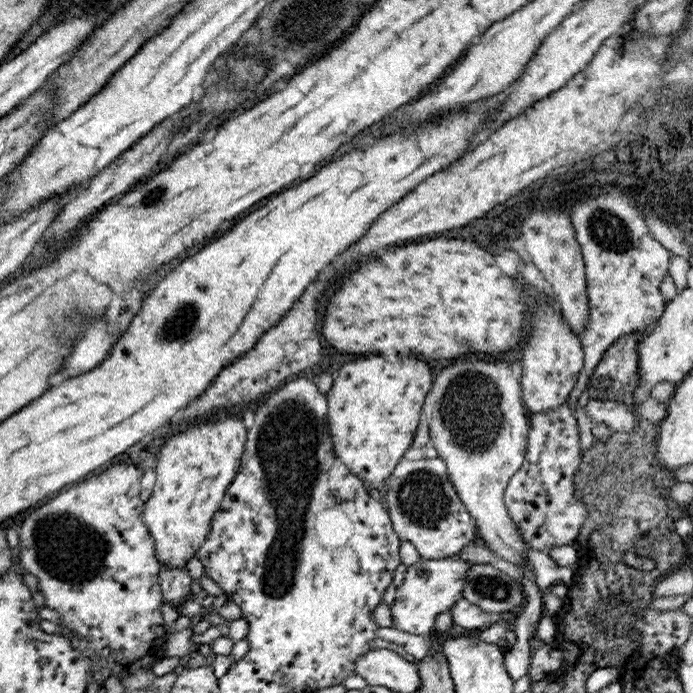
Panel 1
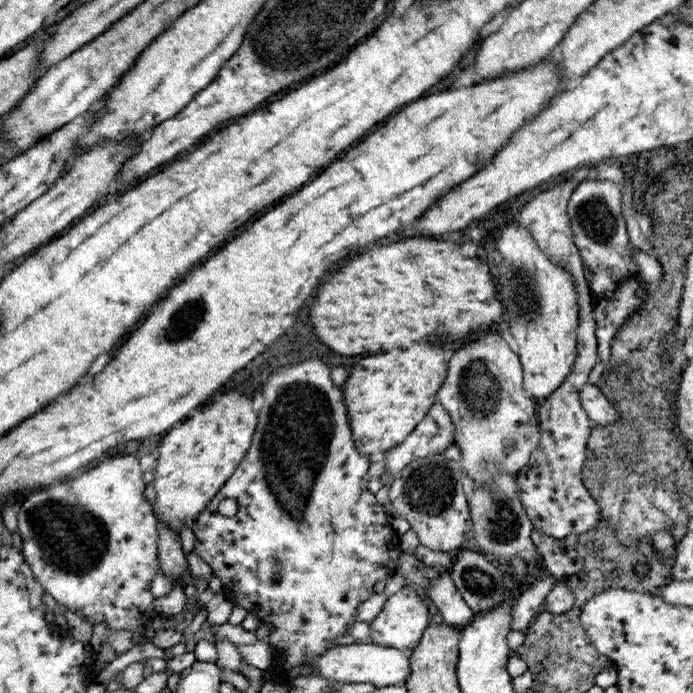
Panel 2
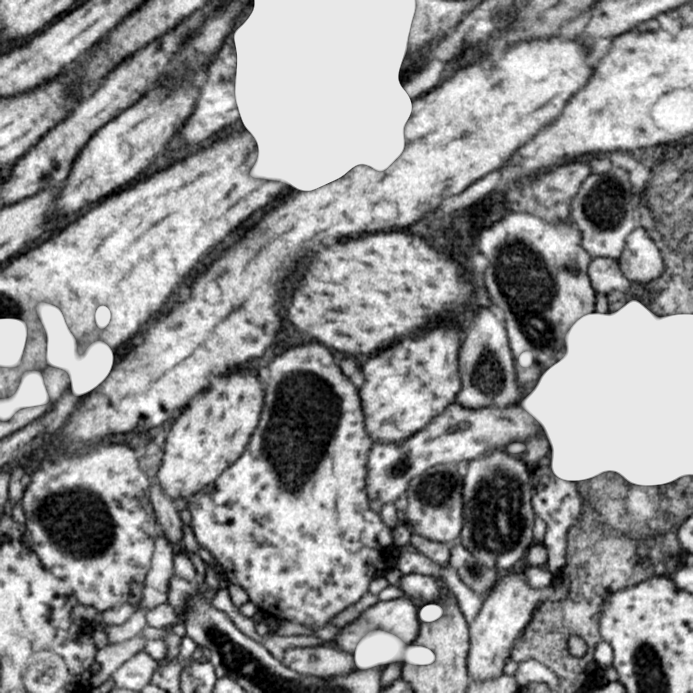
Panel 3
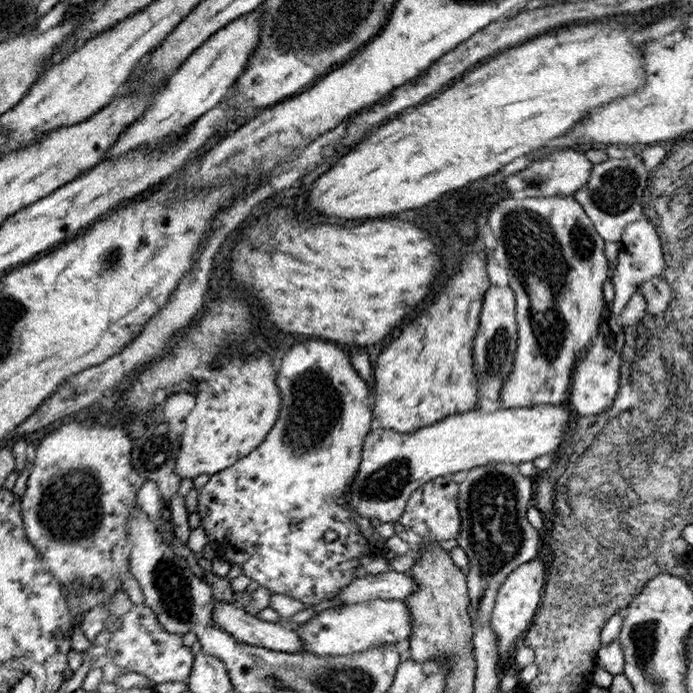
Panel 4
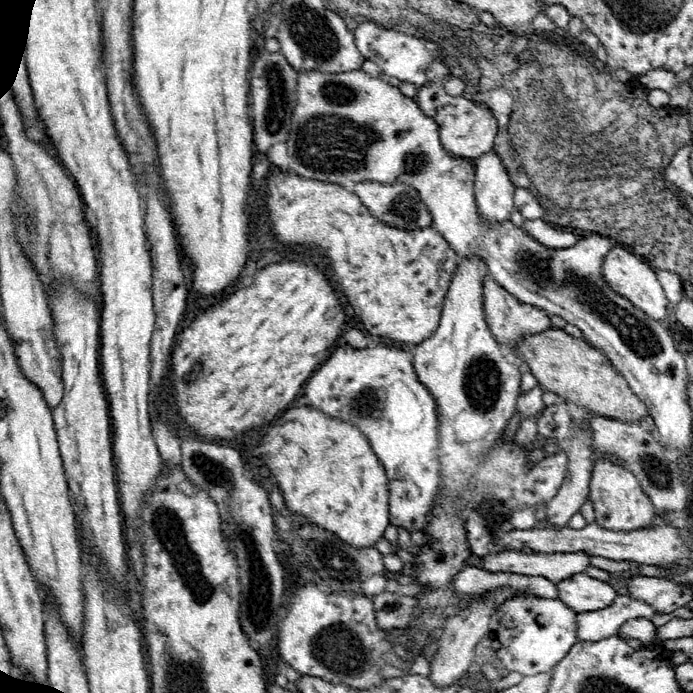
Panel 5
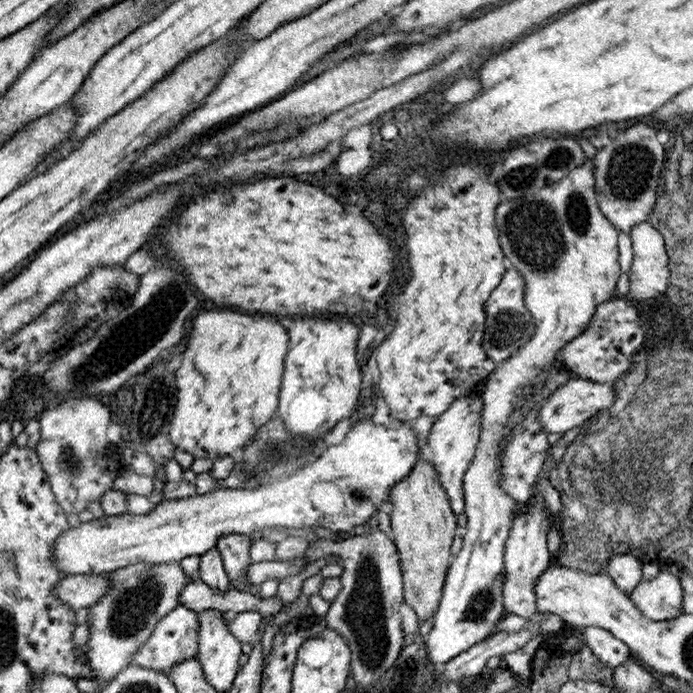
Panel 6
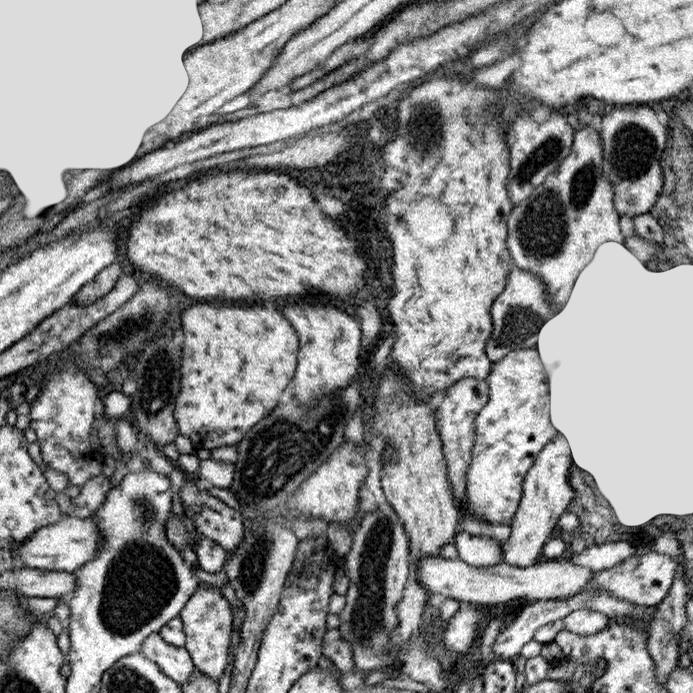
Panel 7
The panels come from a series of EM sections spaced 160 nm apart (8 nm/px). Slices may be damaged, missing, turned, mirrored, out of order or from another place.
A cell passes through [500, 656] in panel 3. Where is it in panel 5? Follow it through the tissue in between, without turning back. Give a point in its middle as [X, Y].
[627, 275]

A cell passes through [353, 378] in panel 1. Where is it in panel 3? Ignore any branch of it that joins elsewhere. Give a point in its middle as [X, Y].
[409, 384]

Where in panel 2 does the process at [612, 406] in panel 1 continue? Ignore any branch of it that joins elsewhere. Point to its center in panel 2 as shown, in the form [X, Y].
[598, 408]

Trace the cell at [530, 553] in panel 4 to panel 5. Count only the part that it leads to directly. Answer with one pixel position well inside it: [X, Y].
[353, 126]

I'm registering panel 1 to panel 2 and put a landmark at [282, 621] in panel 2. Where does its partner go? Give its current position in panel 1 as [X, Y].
[281, 622]

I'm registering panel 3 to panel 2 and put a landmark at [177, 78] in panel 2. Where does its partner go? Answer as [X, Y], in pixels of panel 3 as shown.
[176, 76]

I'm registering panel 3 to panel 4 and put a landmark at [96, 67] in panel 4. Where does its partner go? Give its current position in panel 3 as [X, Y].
[82, 66]

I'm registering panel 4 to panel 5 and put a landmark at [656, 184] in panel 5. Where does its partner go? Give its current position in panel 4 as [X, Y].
[625, 562]

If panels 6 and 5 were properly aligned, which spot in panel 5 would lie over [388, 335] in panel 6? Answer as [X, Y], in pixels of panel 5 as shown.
[357, 310]

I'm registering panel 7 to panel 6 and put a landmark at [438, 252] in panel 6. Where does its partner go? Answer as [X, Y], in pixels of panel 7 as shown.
[438, 268]

